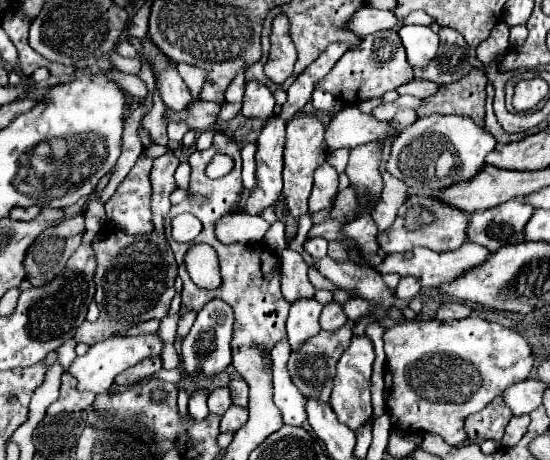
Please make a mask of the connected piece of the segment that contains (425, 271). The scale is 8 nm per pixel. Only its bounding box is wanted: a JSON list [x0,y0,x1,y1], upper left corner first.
[377,242,491,288]

